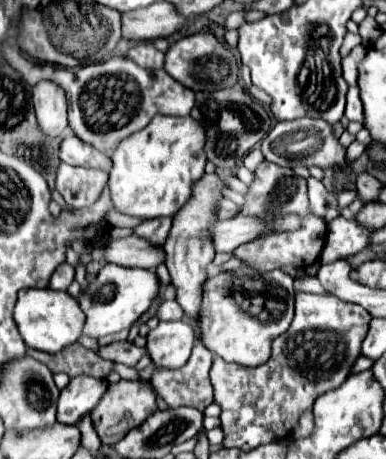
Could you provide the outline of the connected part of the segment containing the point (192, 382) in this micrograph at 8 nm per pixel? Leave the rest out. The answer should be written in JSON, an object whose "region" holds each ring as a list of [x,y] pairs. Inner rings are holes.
{"region":[[[200,342],[194,346],[191,359],[187,361],[187,367],[181,369],[165,369],[165,367],[155,367],[151,375],[151,385],[155,393],[173,409],[173,407],[193,407],[203,411],[207,405],[213,403],[213,387],[209,383],[209,369],[211,369],[211,351]]]}

